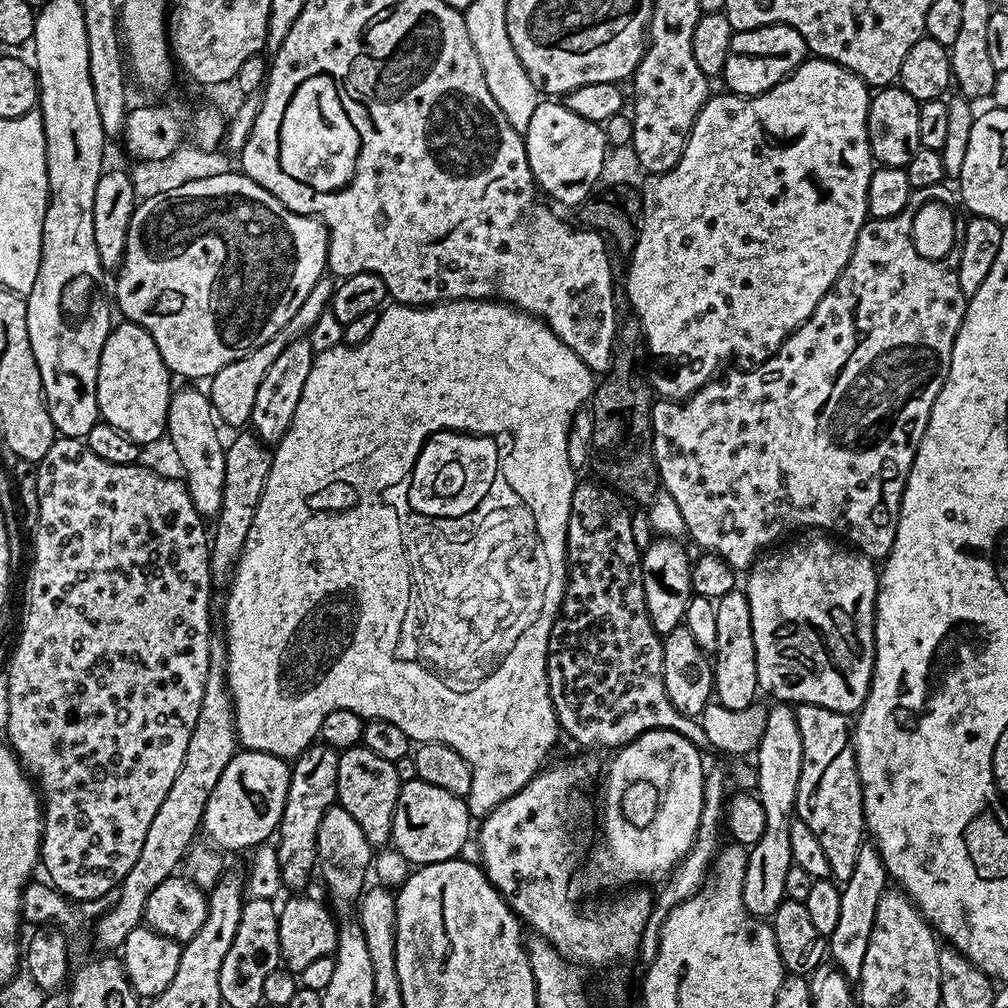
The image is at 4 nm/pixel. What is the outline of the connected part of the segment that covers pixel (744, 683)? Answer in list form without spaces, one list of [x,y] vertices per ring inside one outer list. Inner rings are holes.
[[[735,590],[715,601],[718,614],[718,638],[714,653],[714,696],[730,710],[742,710],[750,706],[758,696],[756,683],[756,655],[754,654],[754,630],[750,622],[748,597]]]

